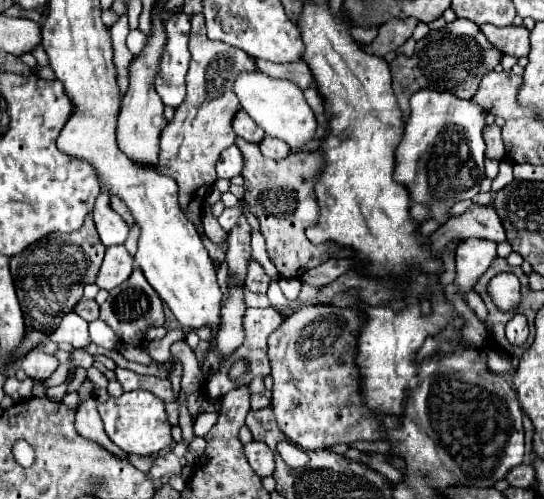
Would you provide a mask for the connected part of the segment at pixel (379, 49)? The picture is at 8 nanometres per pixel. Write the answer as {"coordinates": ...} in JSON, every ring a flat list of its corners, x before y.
{"coordinates":[[390,19,380,27,378,37,370,45,366,45,366,51,374,55,386,55,390,51,396,51,406,39,412,37,416,25,416,19]]}

